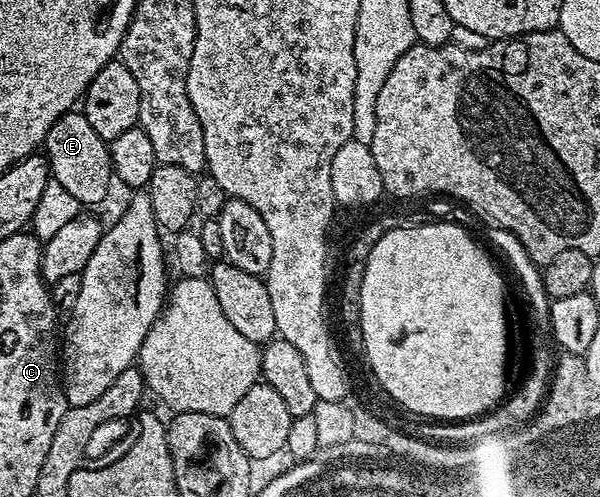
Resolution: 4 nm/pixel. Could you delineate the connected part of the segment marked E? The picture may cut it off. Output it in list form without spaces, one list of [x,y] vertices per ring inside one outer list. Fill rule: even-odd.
[[[72,109],[53,121],[45,144],[47,163],[51,167],[51,178],[61,183],[66,192],[82,205],[99,203],[111,191],[113,172],[111,170],[111,149],[108,140],[97,137],[83,115],[82,110]]]

